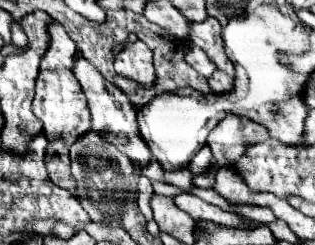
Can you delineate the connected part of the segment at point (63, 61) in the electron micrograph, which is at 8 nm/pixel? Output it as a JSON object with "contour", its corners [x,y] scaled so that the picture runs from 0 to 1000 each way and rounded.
{"contour":[[[184,90],[159,98],[159,196],[133,237],[127,302],[114,327],[114,400],[108,400],[108,465],[140,506],[140,547],[152,571],[197,563],[216,596],[254,555],[286,531],[286,449],[273,424],[273,392],[229,294],[235,278],[235,220],[241,180],[210,139]]]}

